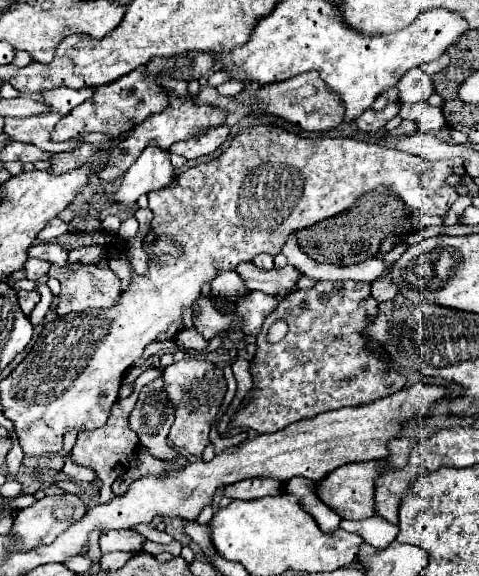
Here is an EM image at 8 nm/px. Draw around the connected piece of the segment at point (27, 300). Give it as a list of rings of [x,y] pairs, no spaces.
[[[20,290],[20,292],[18,292],[18,304],[20,304],[22,312],[26,312],[26,316],[30,316],[32,308],[34,308],[38,302],[40,302],[40,294],[38,294],[36,290],[32,290],[32,292]]]

